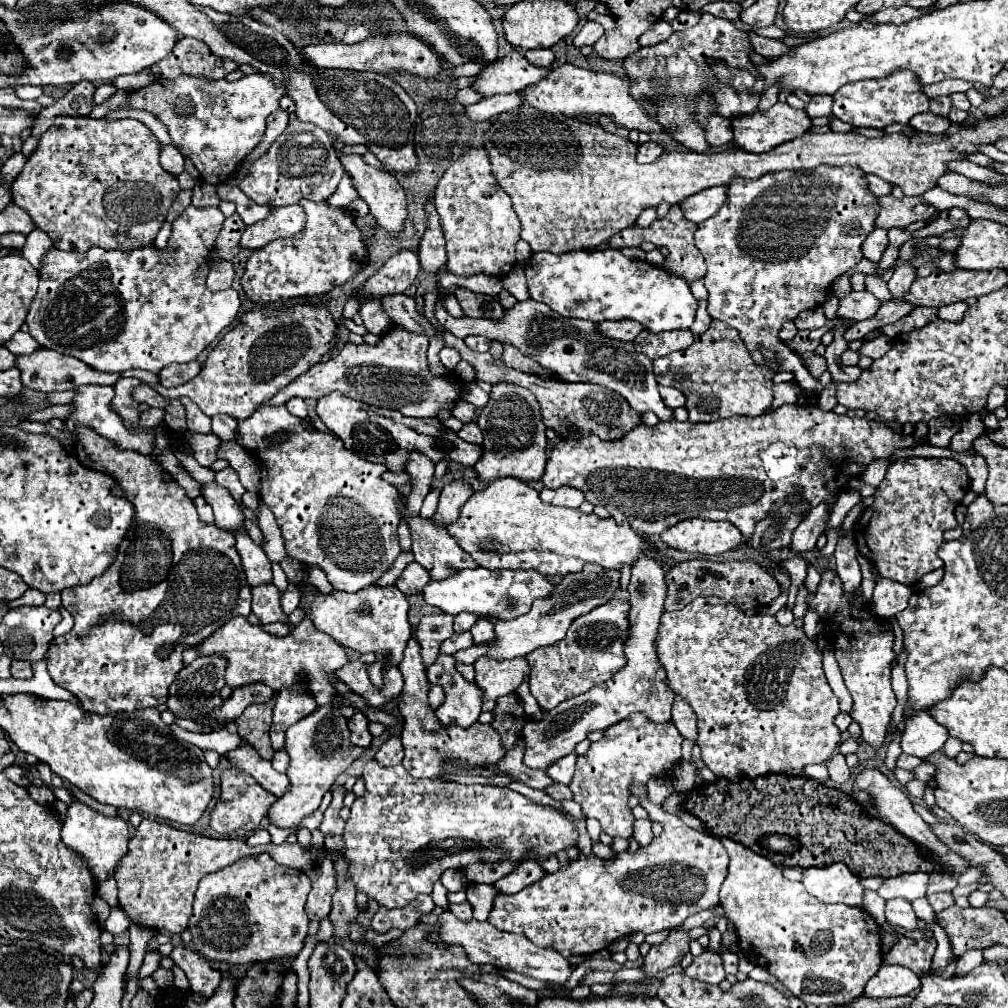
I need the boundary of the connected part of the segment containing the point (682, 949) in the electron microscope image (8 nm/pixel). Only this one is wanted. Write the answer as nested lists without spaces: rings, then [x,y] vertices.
[[[670,931],[666,941],[652,945],[648,955],[644,957],[644,971],[648,977],[654,977],[656,973],[674,967],[682,961],[682,957],[690,951],[690,935],[688,931]]]

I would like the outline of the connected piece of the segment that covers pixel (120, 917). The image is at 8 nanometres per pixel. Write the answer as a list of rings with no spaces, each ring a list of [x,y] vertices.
[[[114,907],[110,917],[106,919],[106,931],[110,931],[112,935],[120,935],[120,933],[126,933],[128,927],[130,927],[130,919],[126,915],[126,911],[122,907]]]

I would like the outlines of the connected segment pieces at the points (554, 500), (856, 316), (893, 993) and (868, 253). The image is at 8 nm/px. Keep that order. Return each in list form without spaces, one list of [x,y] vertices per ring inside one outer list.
[[[544,487],[540,491],[540,497],[548,505],[562,505],[562,507],[570,507],[570,509],[578,509],[584,503],[584,493],[574,487],[558,487],[558,489]]]
[[[850,291],[844,299],[840,299],[838,317],[844,317],[848,321],[866,321],[876,315],[880,309],[880,301],[866,291]]]
[[[888,965],[880,967],[878,973],[866,983],[864,987],[864,997],[872,999],[884,999],[884,997],[902,997],[910,995],[910,991],[920,987],[920,977],[898,965]]]
[[[874,229],[870,233],[870,237],[862,243],[862,253],[868,261],[872,263],[878,263],[882,253],[886,251],[886,245],[888,245],[888,235],[884,229]]]

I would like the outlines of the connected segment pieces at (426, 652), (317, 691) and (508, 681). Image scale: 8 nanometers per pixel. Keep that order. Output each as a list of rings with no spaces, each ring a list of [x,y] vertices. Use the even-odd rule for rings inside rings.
[[[446,613],[424,615],[418,623],[418,627],[414,629],[414,639],[418,641],[418,645],[422,649],[422,659],[424,659],[426,667],[436,661],[440,643],[446,641],[454,633],[452,619],[454,617],[446,617]]]
[[[236,617],[234,621],[228,621],[222,629],[218,629],[210,639],[206,639],[200,647],[200,655],[210,653],[224,653],[228,657],[228,669],[226,669],[226,683],[236,689],[242,685],[250,685],[254,681],[262,681],[270,685],[276,693],[278,689],[290,687],[296,679],[296,673],[304,671],[308,673],[308,685],[316,697],[318,705],[342,701],[344,705],[350,705],[342,695],[336,693],[336,689],[330,685],[334,677],[334,669],[338,665],[346,665],[350,661],[344,653],[344,649],[326,633],[318,631],[310,617],[304,617],[300,625],[286,637],[274,637],[266,633],[262,627],[250,625],[244,617]],[[328,673],[328,679],[326,679]]]
[[[480,657],[476,663],[476,683],[484,691],[484,699],[498,699],[502,695],[514,693],[522,681],[530,675],[530,663],[526,657],[516,657],[516,659],[494,659],[494,657]]]

